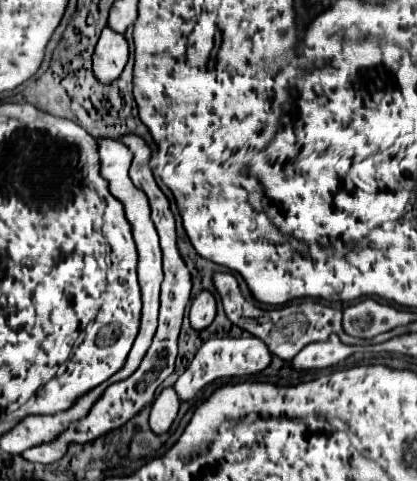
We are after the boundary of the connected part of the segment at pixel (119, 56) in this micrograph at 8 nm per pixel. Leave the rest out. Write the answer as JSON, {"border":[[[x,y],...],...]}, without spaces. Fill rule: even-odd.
{"border":[[[105,26],[93,54],[95,78],[103,84],[113,82],[123,72],[127,64],[127,56],[129,56],[129,44],[125,36],[115,34],[115,30]]]}

